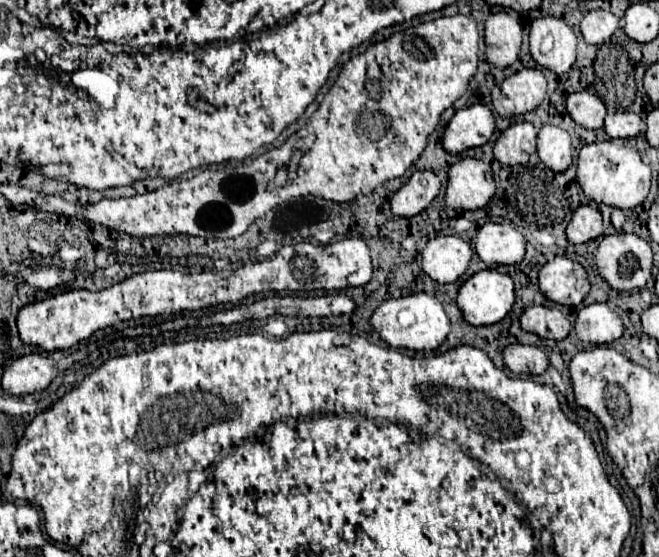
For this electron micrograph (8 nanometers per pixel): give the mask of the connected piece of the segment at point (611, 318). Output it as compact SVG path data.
M593 303L579 311L575 331L581 341L609 345L623 335L625 325L611 307L607 307L605 303Z

